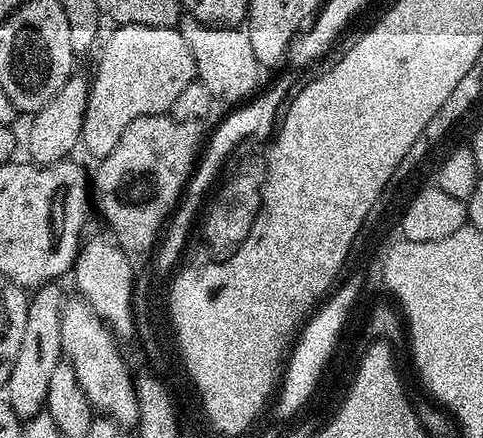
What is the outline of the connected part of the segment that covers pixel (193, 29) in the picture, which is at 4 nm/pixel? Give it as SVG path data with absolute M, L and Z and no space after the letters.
M195 20L189 23L188 27L183 27L182 33L186 44L190 44L190 52L194 52L198 81L210 88L217 103L240 104L251 99L257 93L256 85L260 82L262 67L254 56L247 29L223 24L205 24Z

